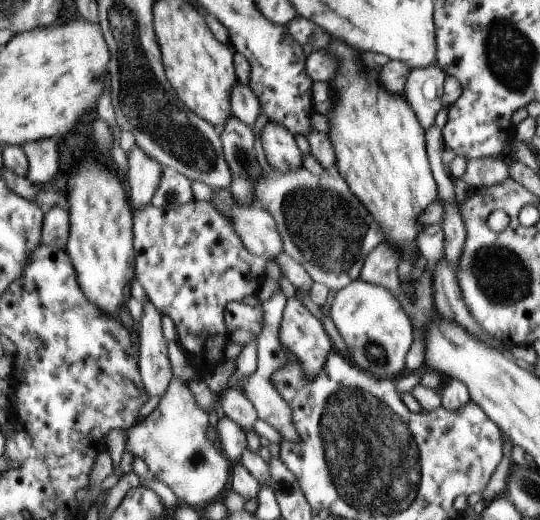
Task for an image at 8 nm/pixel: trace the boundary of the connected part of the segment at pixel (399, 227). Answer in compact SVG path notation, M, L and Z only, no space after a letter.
M339 39L331 43L332 48L328 51L336 52L340 58L340 68L337 78L332 82L337 96L338 106L334 108L334 114L328 116L330 124L330 136L333 141L337 155L337 169L346 182L350 184L354 196L358 198L373 214L373 218L384 229L384 242L388 242L394 249L403 253L403 258L412 264L409 280L406 283L408 292L414 292L414 272L416 268L417 255L421 254L421 248L417 244L418 238L423 232L421 217L426 210L439 199L437 181L434 179L431 168L429 150L427 145L427 132L422 129L413 106L409 104L405 96L397 96L397 93L390 93L381 84L378 74L380 68L368 69L360 62L357 49L352 49Z

